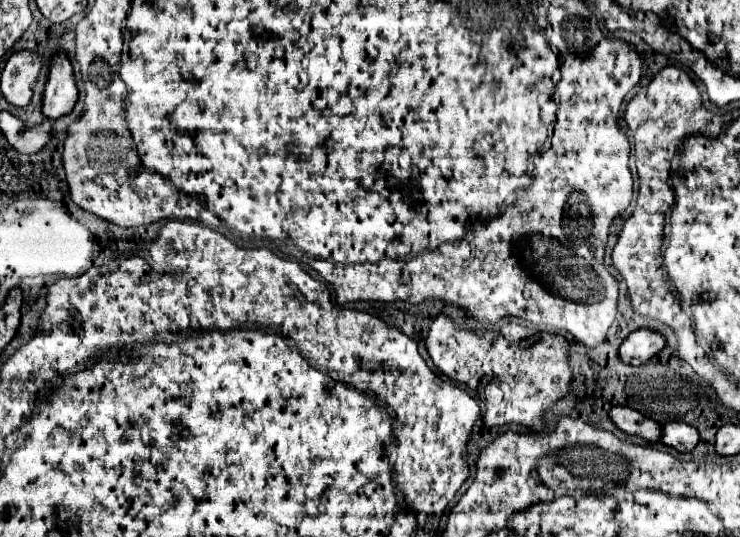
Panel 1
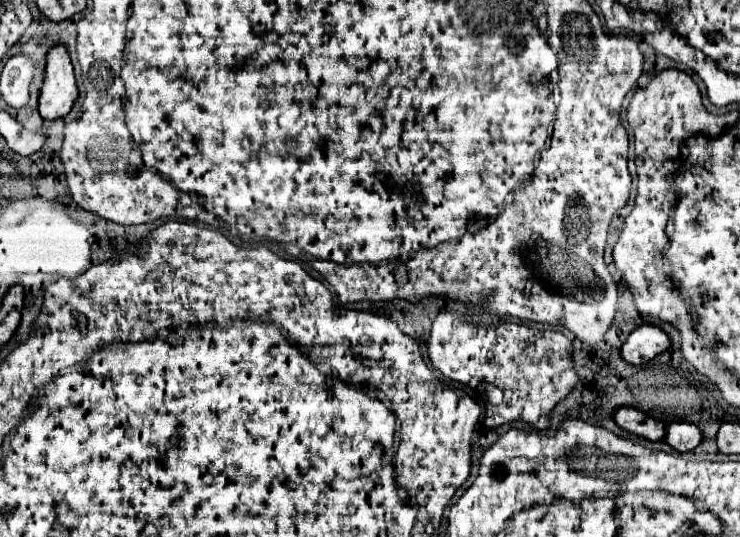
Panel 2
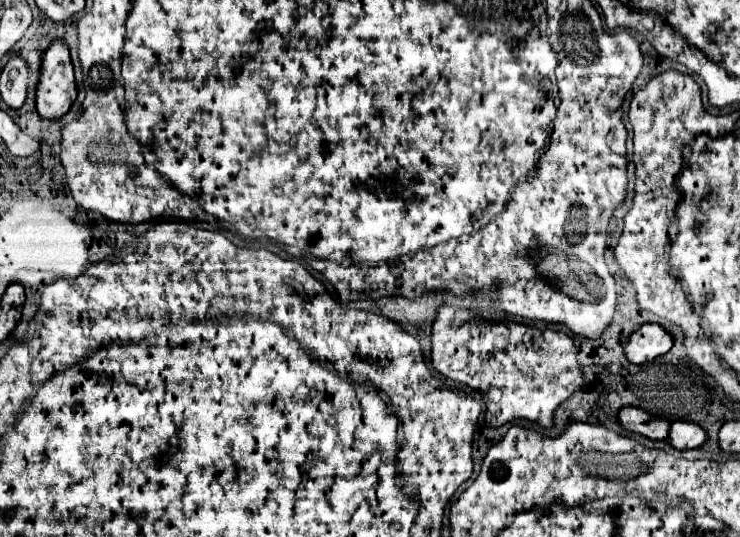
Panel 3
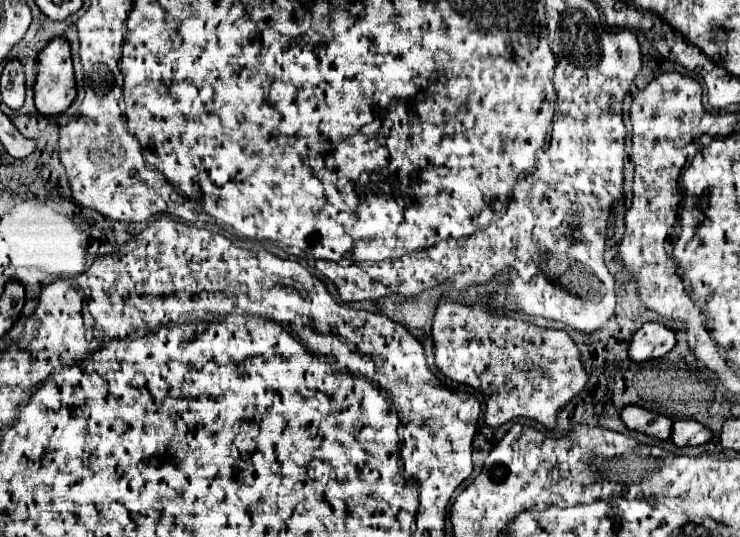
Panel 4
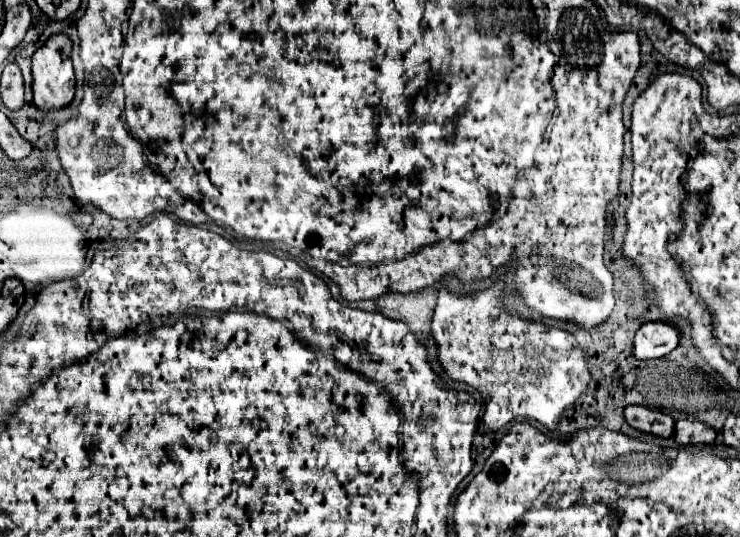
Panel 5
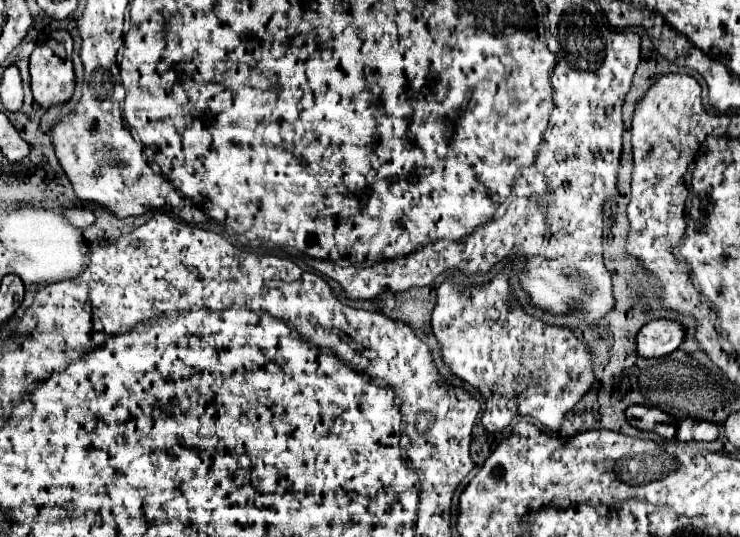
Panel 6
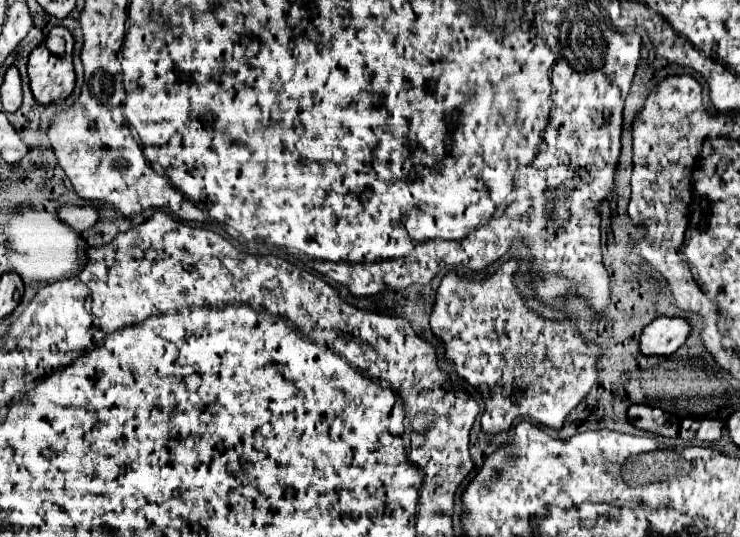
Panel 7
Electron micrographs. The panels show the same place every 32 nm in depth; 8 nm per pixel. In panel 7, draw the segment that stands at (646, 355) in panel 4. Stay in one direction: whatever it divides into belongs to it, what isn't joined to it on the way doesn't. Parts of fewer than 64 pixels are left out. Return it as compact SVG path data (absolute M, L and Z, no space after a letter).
M656 318L640 334L644 356L666 356L676 352L688 338L690 326L682 318Z

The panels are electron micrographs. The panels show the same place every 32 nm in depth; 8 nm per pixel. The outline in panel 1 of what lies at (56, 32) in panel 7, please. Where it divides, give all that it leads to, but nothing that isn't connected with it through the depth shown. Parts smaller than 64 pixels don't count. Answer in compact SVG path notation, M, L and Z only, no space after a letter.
M60 52L50 66L46 90L42 96L42 114L50 120L66 116L72 112L78 100L78 88L74 82L72 64L64 52Z

